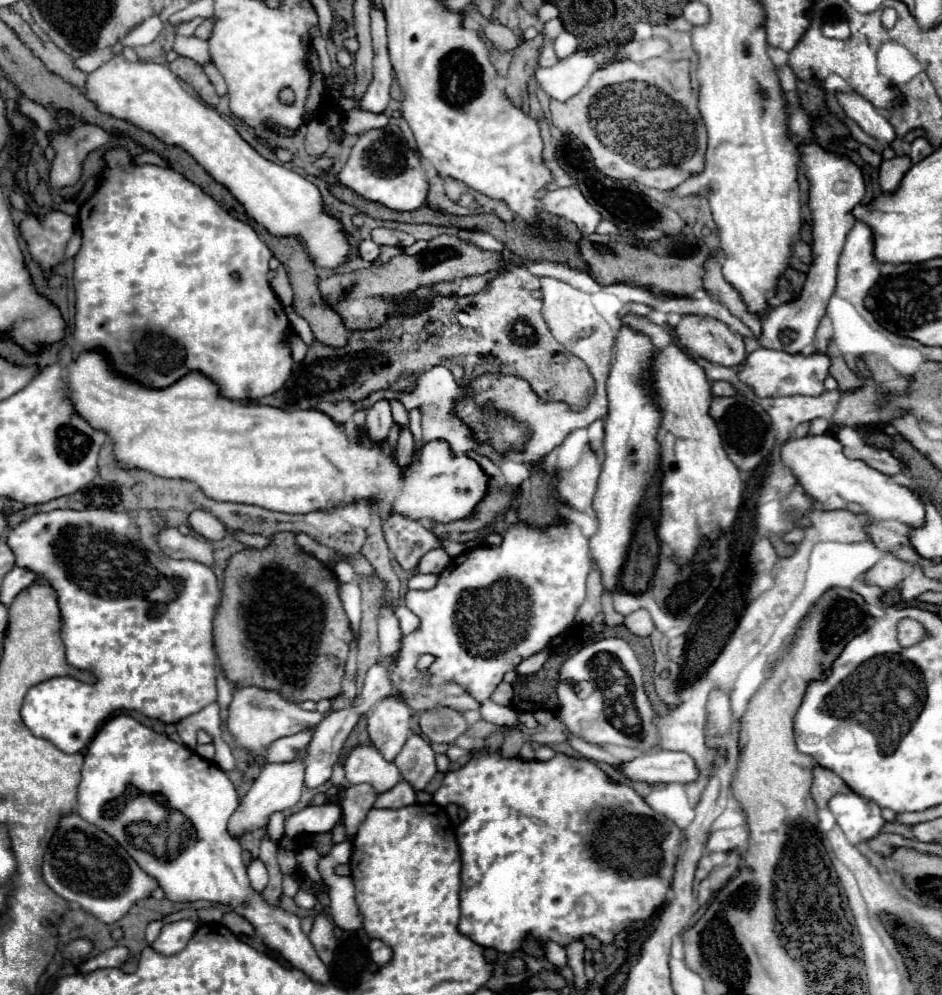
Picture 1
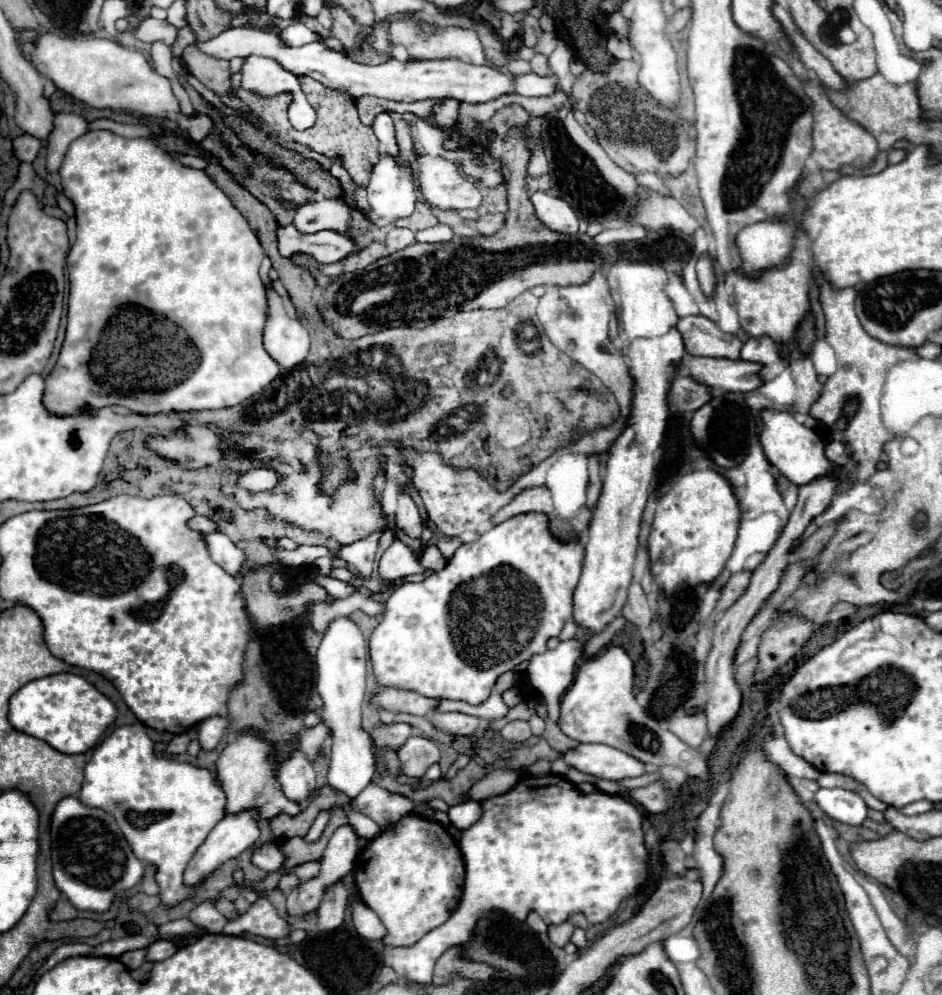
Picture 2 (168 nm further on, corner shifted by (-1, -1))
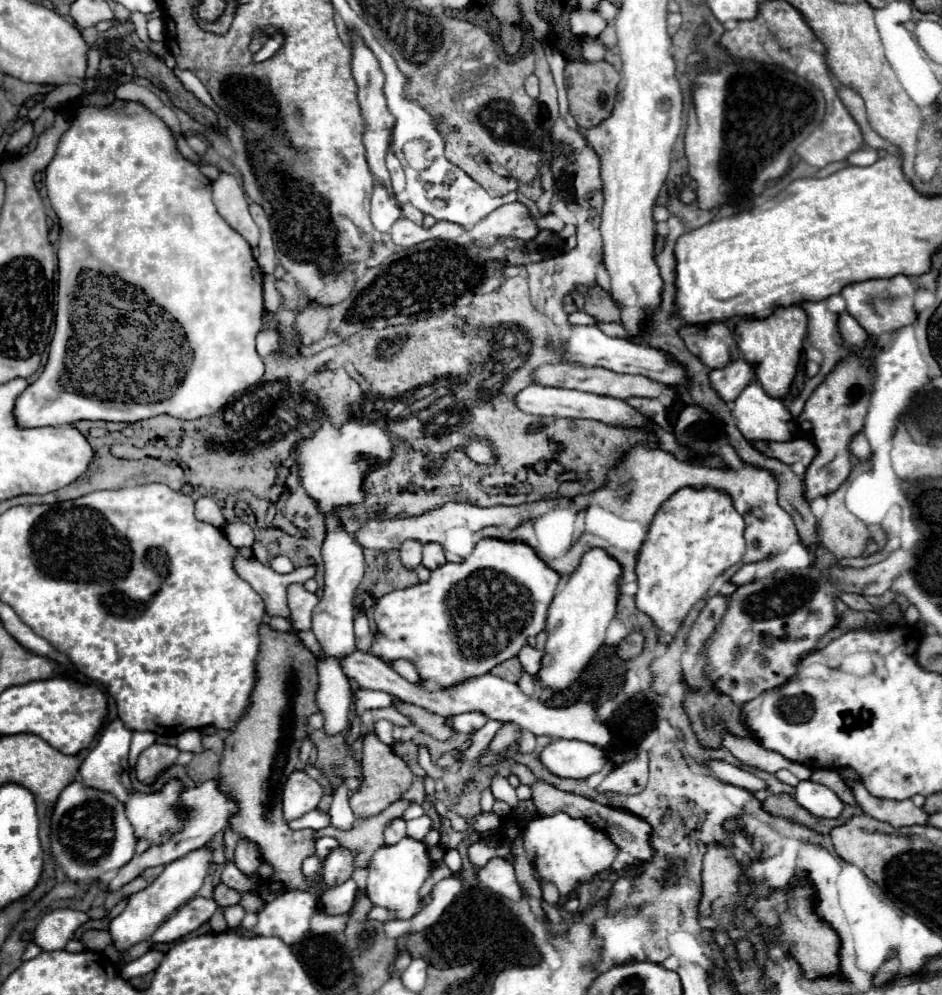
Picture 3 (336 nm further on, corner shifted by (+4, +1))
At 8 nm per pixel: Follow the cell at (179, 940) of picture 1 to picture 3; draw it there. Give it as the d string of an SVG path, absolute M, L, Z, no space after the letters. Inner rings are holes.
M150 949L150 951L146 951L142 957L126 963L126 965L120 969L120 975L122 975L124 979L132 979L132 977L136 977L136 975L150 973L150 971L154 971L154 969L160 965L162 957L164 957L164 955L162 955L160 951Z

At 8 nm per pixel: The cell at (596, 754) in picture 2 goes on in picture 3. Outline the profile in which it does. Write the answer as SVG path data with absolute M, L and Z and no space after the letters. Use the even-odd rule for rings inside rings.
M574 739L552 741L544 747L540 759L550 773L570 779L588 779L610 763L610 757L604 749Z

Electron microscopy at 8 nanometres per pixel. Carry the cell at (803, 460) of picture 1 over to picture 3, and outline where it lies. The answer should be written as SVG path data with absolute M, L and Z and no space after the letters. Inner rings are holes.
M752 383L740 393L732 413L738 419L738 429L752 443L756 439L788 443L798 429L796 419L784 407L782 399L772 399L760 383Z

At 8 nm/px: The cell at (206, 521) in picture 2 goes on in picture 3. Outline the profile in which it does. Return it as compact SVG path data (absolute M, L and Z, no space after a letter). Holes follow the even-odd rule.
M202 497L196 501L196 519L210 523L214 527L220 527L220 529L226 525L226 521L220 513L220 507L210 497Z

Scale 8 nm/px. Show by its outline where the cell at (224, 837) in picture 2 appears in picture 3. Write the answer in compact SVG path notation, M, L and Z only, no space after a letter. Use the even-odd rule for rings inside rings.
M202 845L194 851L190 851L188 855L168 863L164 867L164 871L146 889L132 895L128 899L126 909L118 917L112 919L110 935L114 939L114 945L120 951L126 951L132 945L142 943L148 937L152 937L152 933L158 929L160 923L164 923L178 907L182 907L186 901L190 901L198 893L198 889L202 887L208 871L210 871L210 865L212 865L212 849L208 845Z

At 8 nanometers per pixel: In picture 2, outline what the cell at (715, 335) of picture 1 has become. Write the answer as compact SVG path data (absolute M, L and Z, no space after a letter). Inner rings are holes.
M701 315L695 317L683 317L677 323L679 333L683 335L685 351L695 357L725 357L725 359L737 359L741 351L741 341L735 337L733 347L733 335L725 335L717 329L717 325Z

